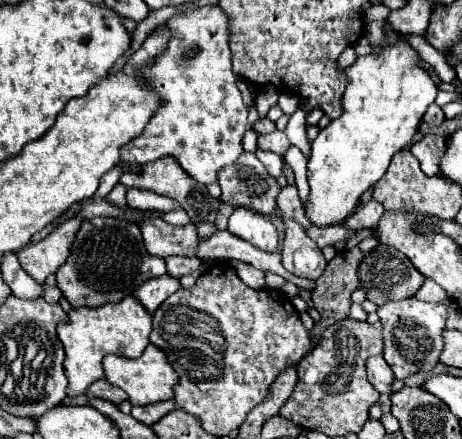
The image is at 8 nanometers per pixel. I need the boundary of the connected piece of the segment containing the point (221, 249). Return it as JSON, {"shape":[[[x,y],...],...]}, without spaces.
{"shape":[[[227,230],[215,232],[209,238],[201,238],[201,244],[197,246],[197,256],[199,258],[227,258],[227,260],[249,262],[249,264],[253,264],[259,270],[271,270],[271,272],[283,276],[285,280],[297,284],[299,288],[307,288],[307,290],[313,290],[315,288],[315,282],[313,280],[297,278],[291,272],[287,272],[281,266],[281,256],[279,254],[261,252],[255,246],[251,246],[249,242],[233,236]]]}

